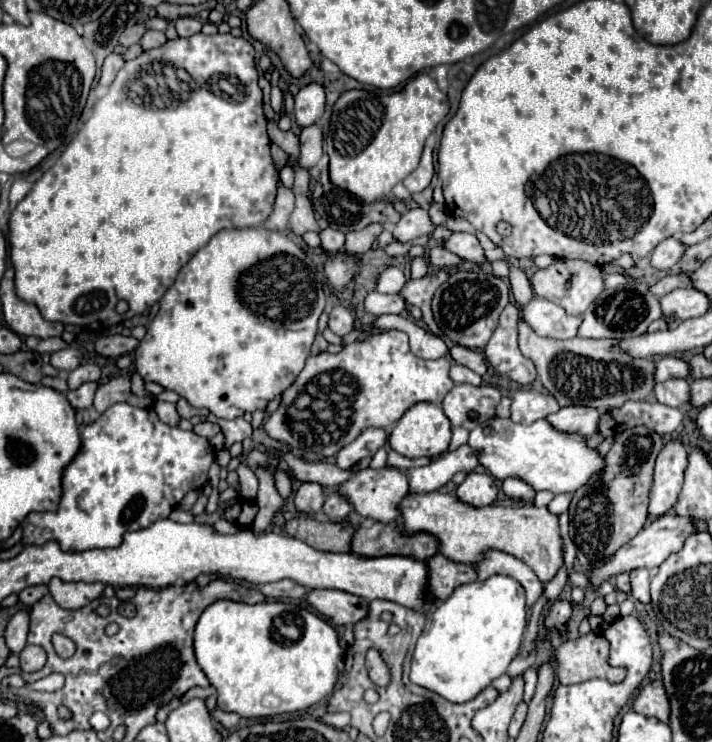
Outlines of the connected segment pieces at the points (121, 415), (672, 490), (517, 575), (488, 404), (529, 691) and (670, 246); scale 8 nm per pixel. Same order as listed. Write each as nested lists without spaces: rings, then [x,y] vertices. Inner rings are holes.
[[[118,402],[118,404],[110,406],[106,412],[100,414],[100,418],[96,422],[86,424],[80,430],[80,440],[82,440],[82,444],[80,444],[78,454],[64,468],[64,474],[62,474],[62,498],[60,498],[58,508],[52,510],[52,512],[32,512],[30,516],[26,516],[26,520],[24,520],[24,536],[22,536],[24,544],[42,546],[48,540],[56,540],[64,552],[68,552],[68,550],[70,552],[84,552],[84,550],[92,550],[92,548],[116,548],[116,546],[120,546],[124,532],[142,530],[142,528],[148,528],[150,524],[154,524],[156,520],[168,518],[170,512],[178,506],[178,502],[184,498],[184,494],[188,490],[200,490],[208,480],[210,464],[216,460],[216,450],[210,446],[210,442],[206,438],[202,438],[202,436],[198,436],[194,432],[186,432],[186,430],[182,430],[178,426],[168,426],[168,424],[160,422],[154,408],[136,408],[136,406],[130,406],[126,402]]]
[[[672,440],[666,444],[656,460],[654,484],[650,488],[650,516],[658,518],[672,510],[678,500],[684,482],[684,470],[688,466],[688,454],[680,440]]]
[[[484,550],[482,558],[478,562],[472,564],[472,568],[478,574],[478,580],[484,580],[492,574],[506,574],[514,580],[518,580],[522,584],[522,588],[526,590],[526,600],[528,600],[528,608],[542,596],[542,582],[538,580],[538,576],[516,556],[500,552],[500,550]]]
[[[458,384],[446,394],[442,410],[452,426],[472,430],[480,422],[486,422],[488,418],[494,416],[494,408],[498,402],[500,402],[500,390],[494,386]]]
[[[528,668],[524,672],[524,680],[526,680],[526,690],[524,690],[524,702],[528,704],[532,700],[536,690],[536,672],[532,668]]]
[[[666,238],[660,242],[650,254],[650,266],[656,270],[670,270],[674,264],[680,262],[686,246],[680,244],[676,238]]]

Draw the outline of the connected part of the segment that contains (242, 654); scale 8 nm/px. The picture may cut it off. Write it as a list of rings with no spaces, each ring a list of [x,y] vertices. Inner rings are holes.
[[[214,602],[208,606],[194,630],[194,654],[196,662],[218,692],[218,708],[224,712],[236,712],[248,719],[273,717],[278,714],[304,710],[324,696],[328,696],[340,676],[340,666],[344,660],[344,650],[338,642],[336,630],[324,622],[320,616],[306,610],[306,630],[302,630],[298,640],[288,640],[274,632],[274,618],[286,612],[298,612],[294,604],[284,602]]]

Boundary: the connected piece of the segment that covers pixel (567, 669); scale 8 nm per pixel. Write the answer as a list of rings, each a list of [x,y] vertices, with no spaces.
[[[586,634],[556,646],[552,656],[560,684],[580,684],[590,678],[622,682],[624,668],[608,666],[608,642],[600,634]]]

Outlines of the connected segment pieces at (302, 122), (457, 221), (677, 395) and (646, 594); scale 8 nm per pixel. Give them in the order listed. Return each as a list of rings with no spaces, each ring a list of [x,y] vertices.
[[[308,84],[296,94],[294,100],[296,122],[300,128],[312,126],[324,112],[324,88],[320,84]]]
[[[450,216],[446,222],[444,222],[444,226],[452,232],[452,234],[456,234],[456,232],[468,232],[468,234],[476,234],[476,228],[470,224],[470,222],[466,222],[464,218],[454,218],[454,216]]]
[[[672,378],[666,382],[660,382],[654,386],[654,396],[656,400],[660,400],[660,404],[666,406],[674,406],[674,408],[682,408],[688,410],[688,380],[680,380],[680,378]]]
[[[646,568],[632,570],[630,580],[632,580],[630,596],[638,598],[638,602],[642,602],[642,604],[650,604],[650,576],[648,576],[648,570]]]

